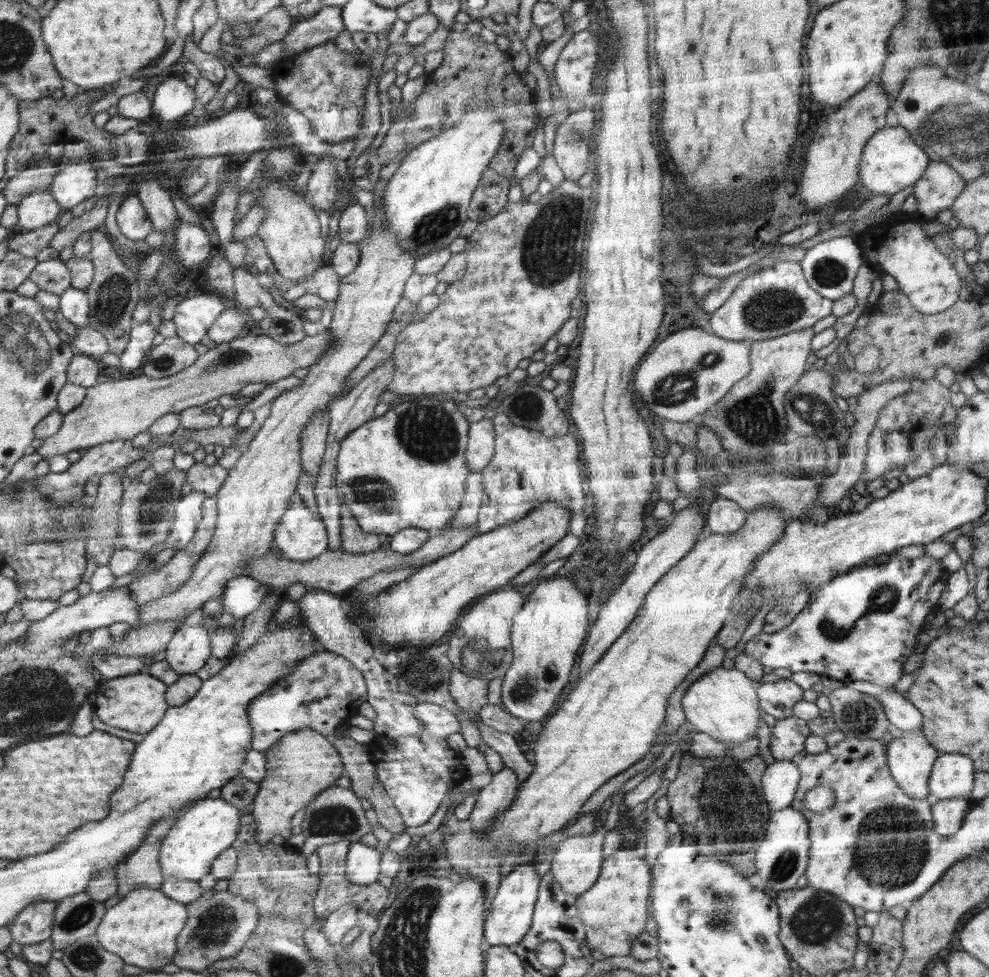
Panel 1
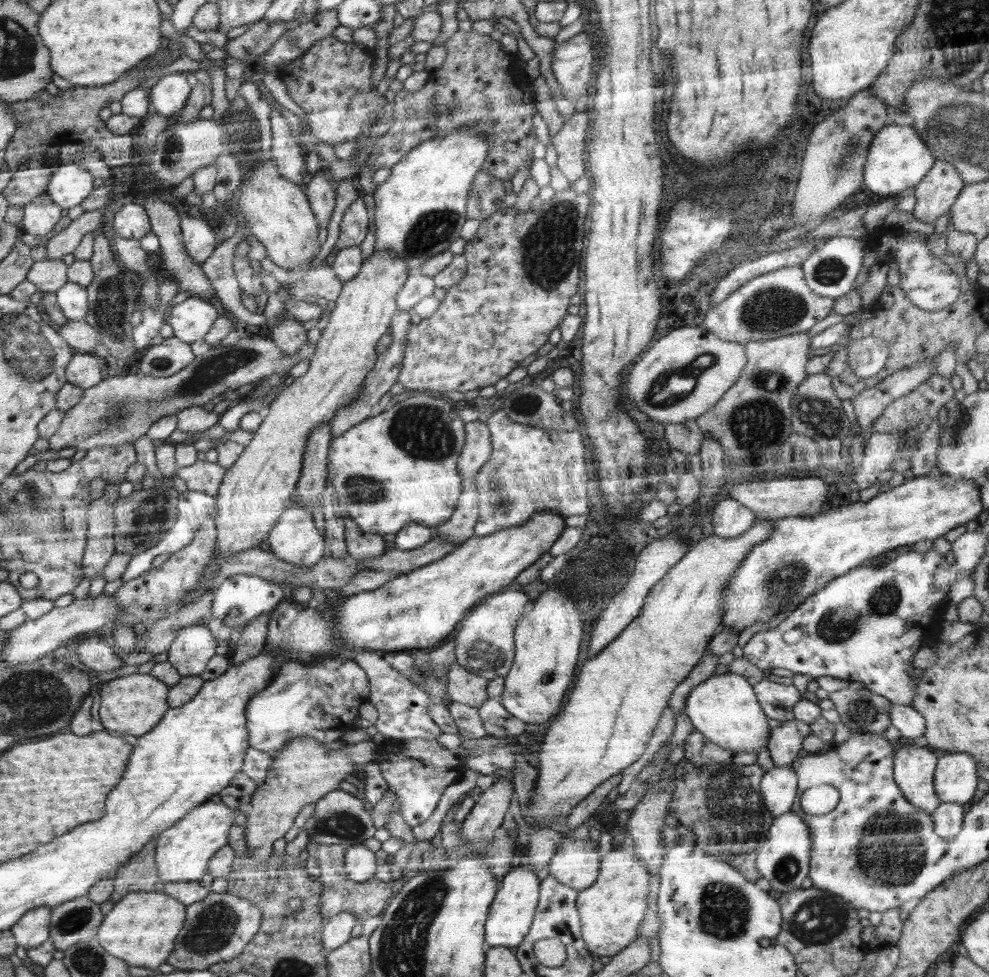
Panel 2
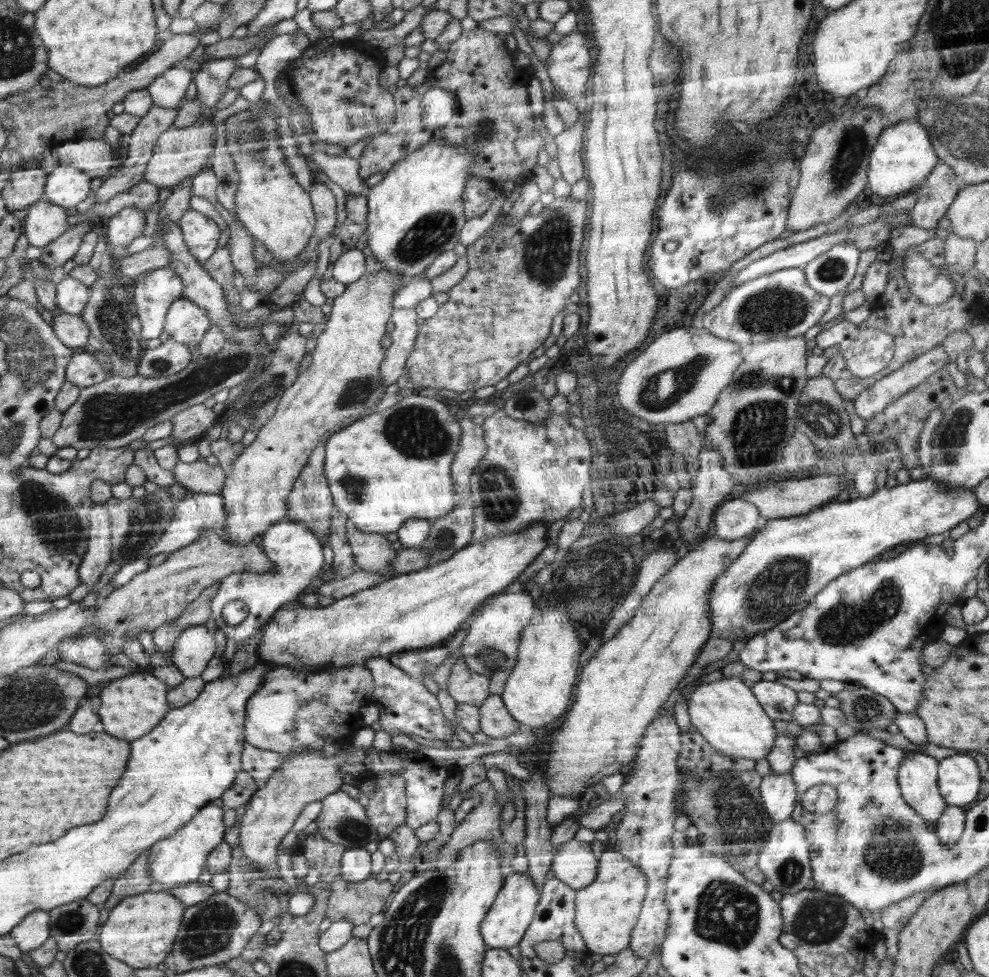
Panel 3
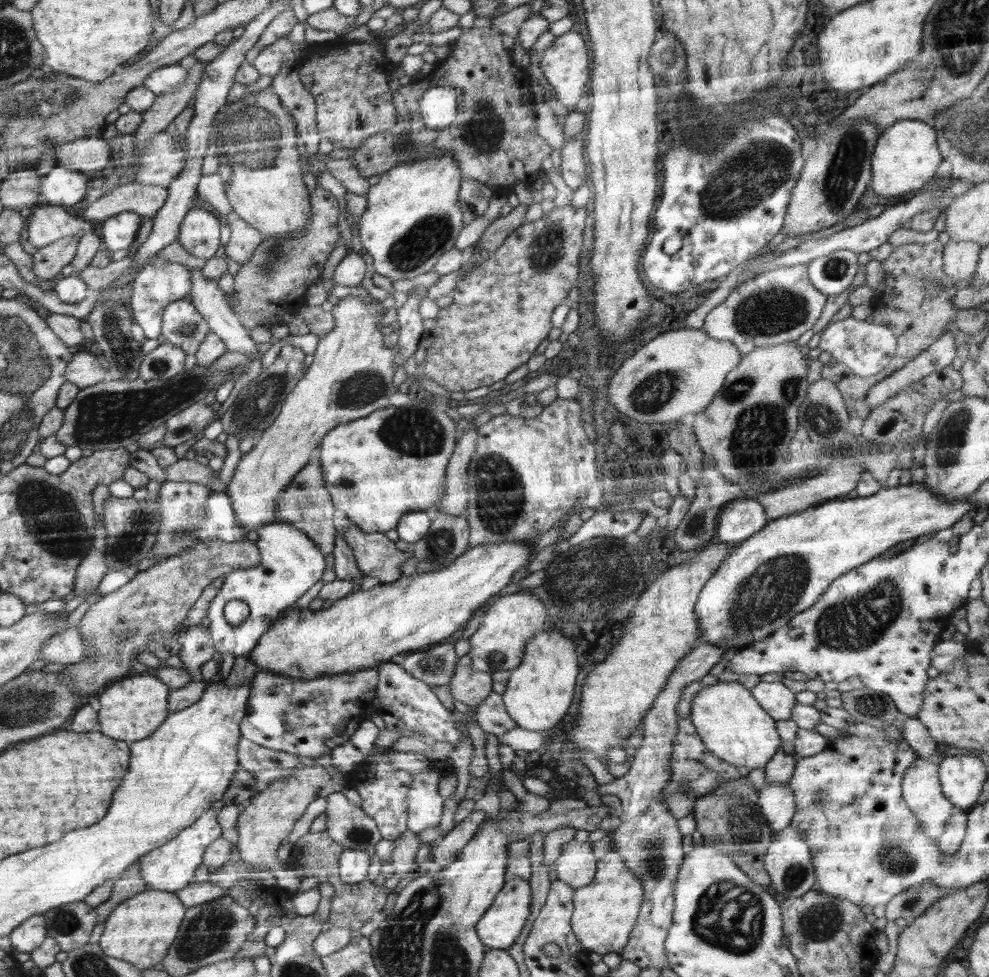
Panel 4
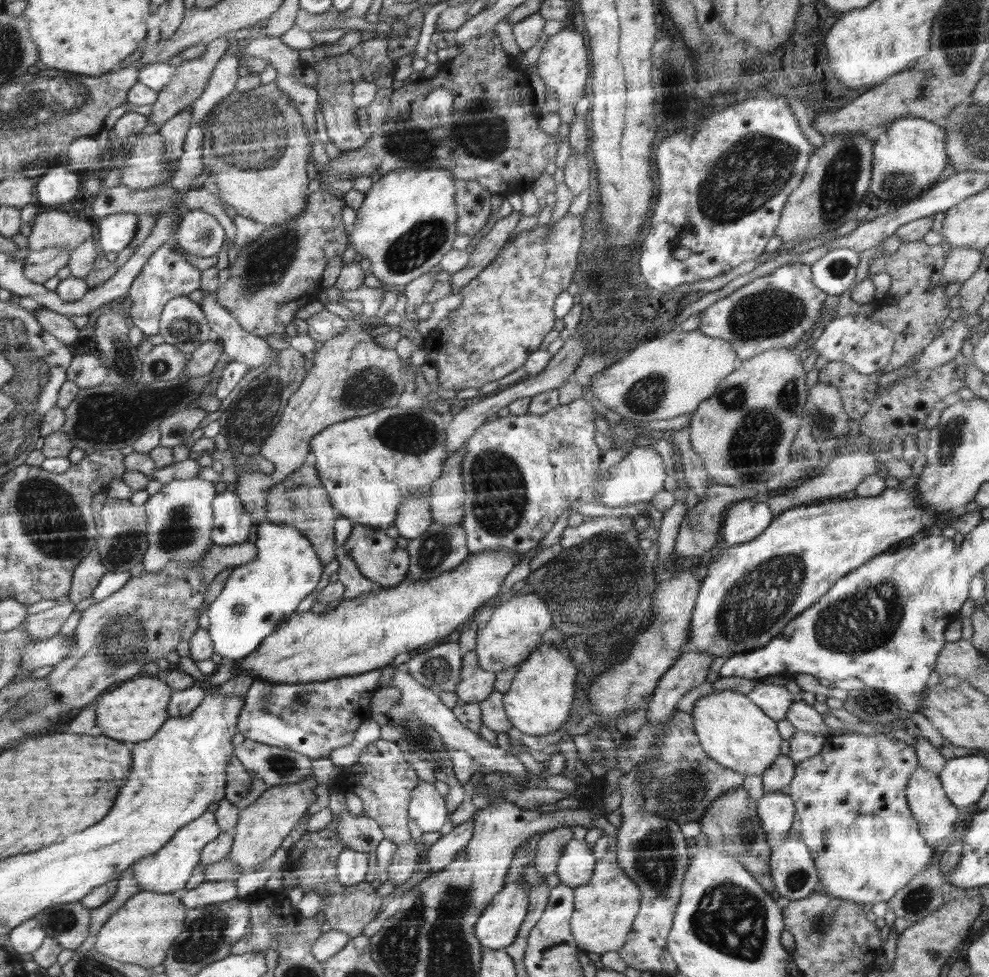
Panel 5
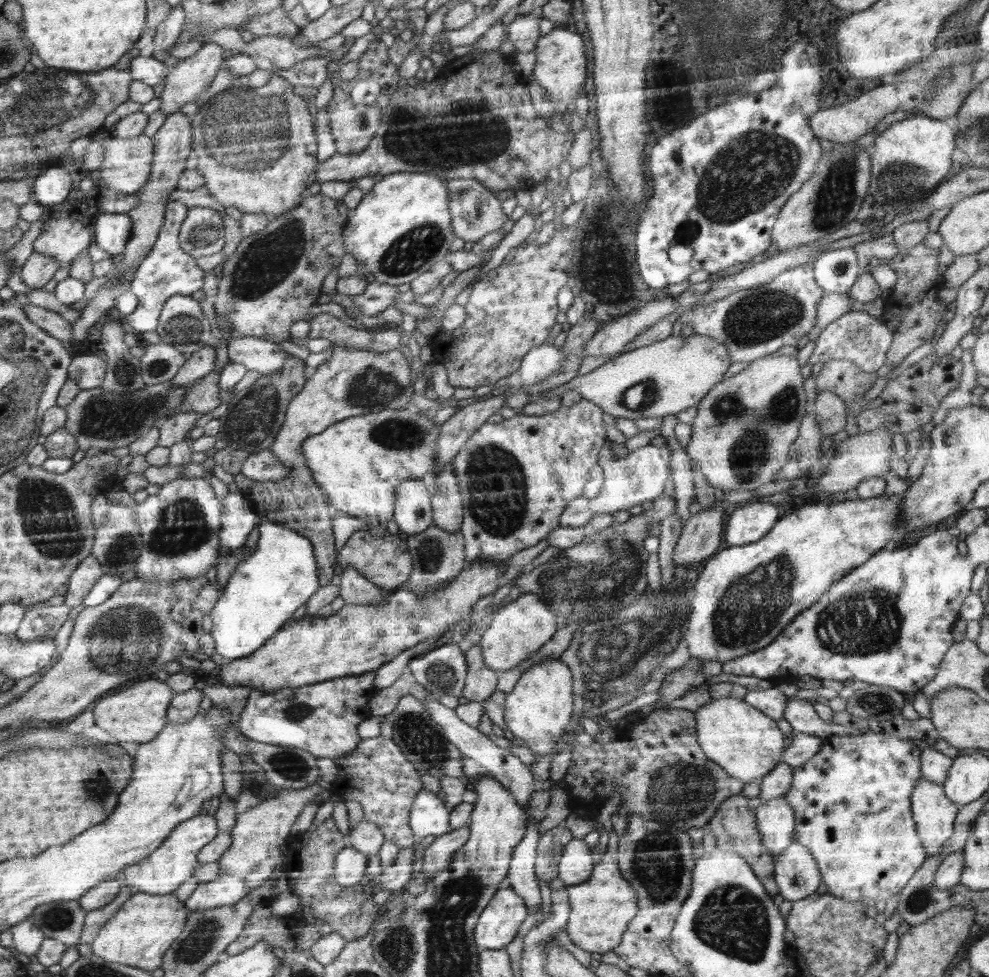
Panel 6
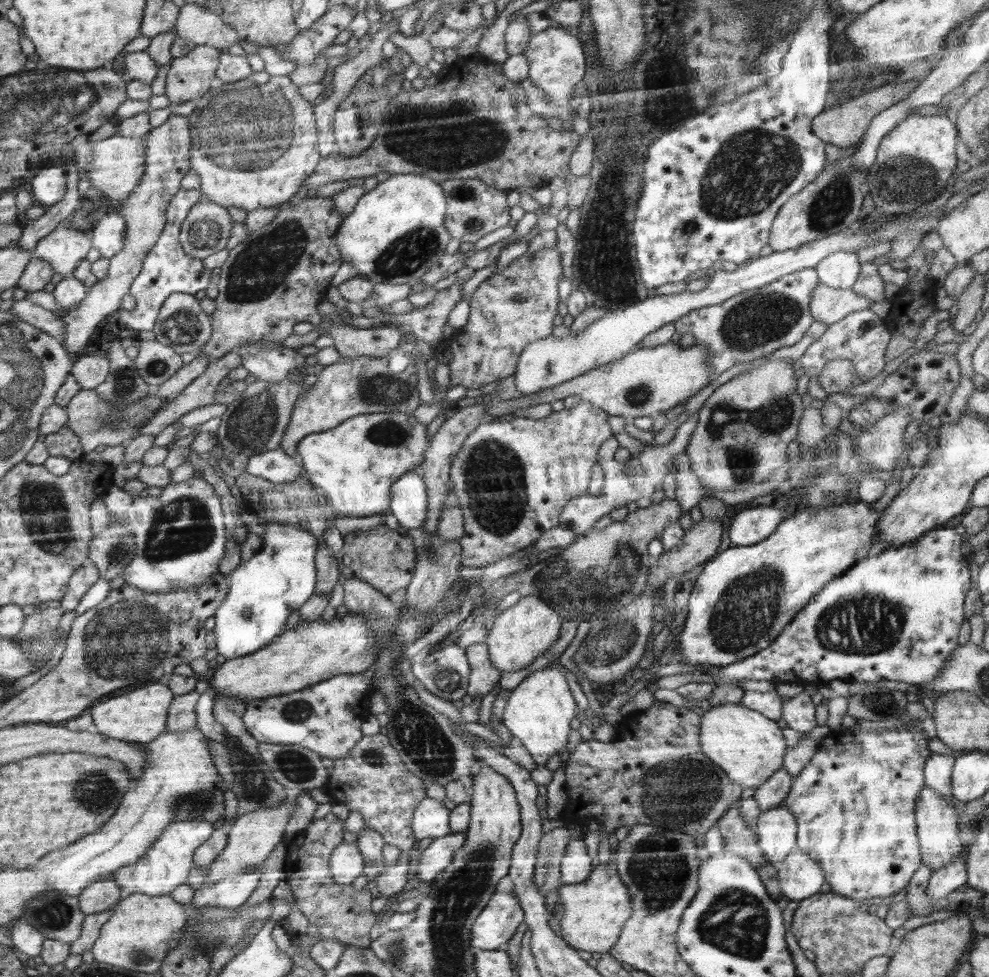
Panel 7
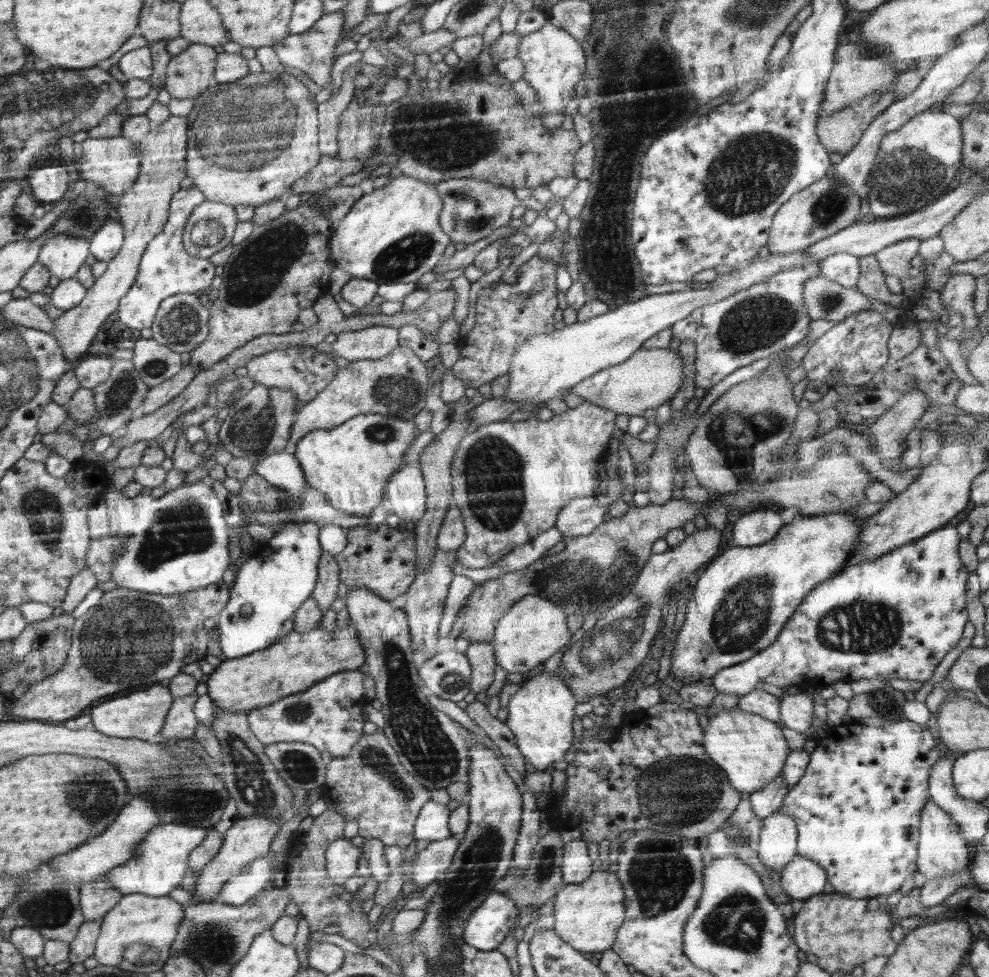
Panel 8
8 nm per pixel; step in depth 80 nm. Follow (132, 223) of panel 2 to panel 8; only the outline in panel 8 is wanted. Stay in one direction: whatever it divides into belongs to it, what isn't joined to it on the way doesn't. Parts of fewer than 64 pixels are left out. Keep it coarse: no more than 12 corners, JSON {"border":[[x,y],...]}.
{"border":[[110,220],[92,239],[90,254],[108,263],[122,247],[119,220]]}

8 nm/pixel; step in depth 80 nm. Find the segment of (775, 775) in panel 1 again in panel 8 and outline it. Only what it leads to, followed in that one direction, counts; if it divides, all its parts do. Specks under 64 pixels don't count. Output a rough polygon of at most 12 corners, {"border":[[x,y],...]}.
{"border":[[763,820],[757,853],[780,872],[798,855],[794,820]]}

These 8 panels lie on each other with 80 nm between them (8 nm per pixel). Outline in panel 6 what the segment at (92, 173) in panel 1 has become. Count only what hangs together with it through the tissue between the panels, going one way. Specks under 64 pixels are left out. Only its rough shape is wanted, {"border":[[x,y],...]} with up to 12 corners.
{"border":[[64,166],[46,167],[33,179],[40,205],[59,205],[72,190]]}

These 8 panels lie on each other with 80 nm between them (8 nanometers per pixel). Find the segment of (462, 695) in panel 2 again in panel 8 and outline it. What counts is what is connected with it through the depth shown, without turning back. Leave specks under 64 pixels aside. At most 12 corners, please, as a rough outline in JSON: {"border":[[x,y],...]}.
{"border":[[470,643],[470,691],[484,692],[494,680],[495,648]]}

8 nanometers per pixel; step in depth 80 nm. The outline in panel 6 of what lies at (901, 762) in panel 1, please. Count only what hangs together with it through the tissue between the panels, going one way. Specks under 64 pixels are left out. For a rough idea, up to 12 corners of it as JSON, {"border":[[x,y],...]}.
{"border":[[918,779],[911,811],[927,856],[951,834],[960,809],[941,784]]}

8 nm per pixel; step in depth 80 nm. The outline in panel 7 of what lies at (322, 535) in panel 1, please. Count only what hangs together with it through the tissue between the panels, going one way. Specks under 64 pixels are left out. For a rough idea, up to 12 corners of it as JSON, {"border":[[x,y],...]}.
{"border":[[270,523],[214,615],[226,659],[315,593],[317,537]]}

